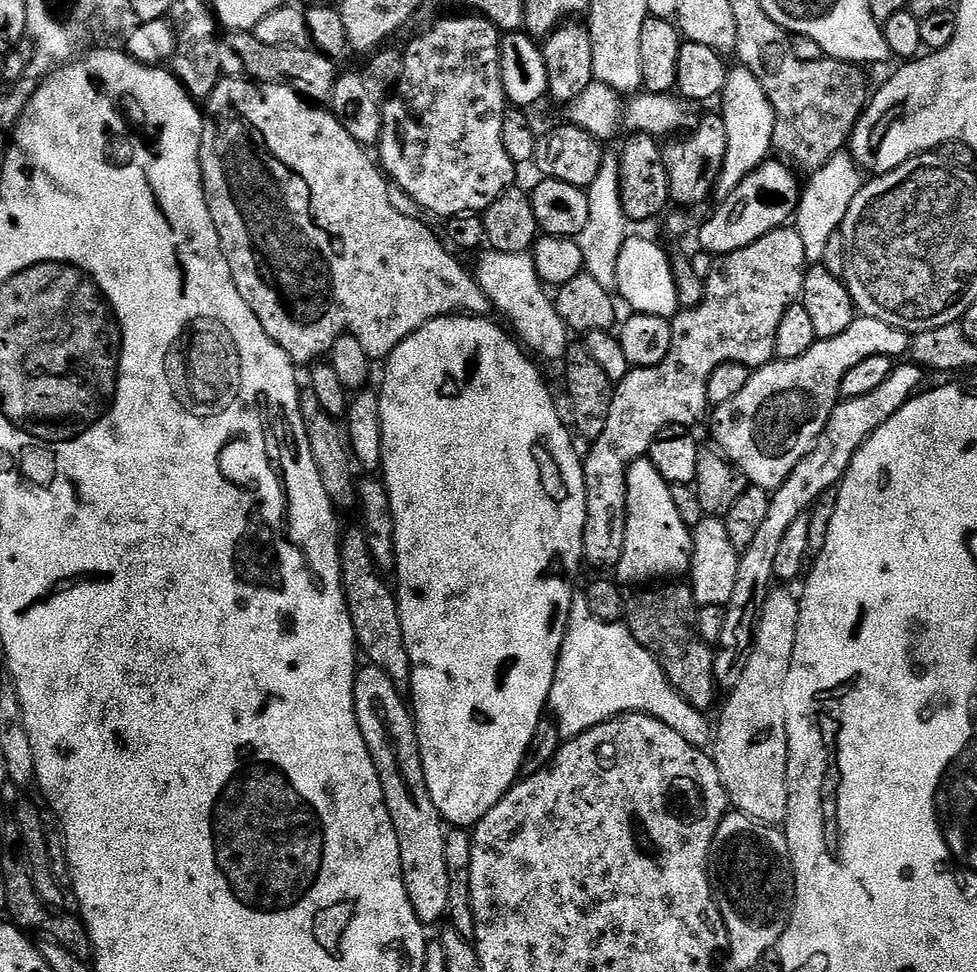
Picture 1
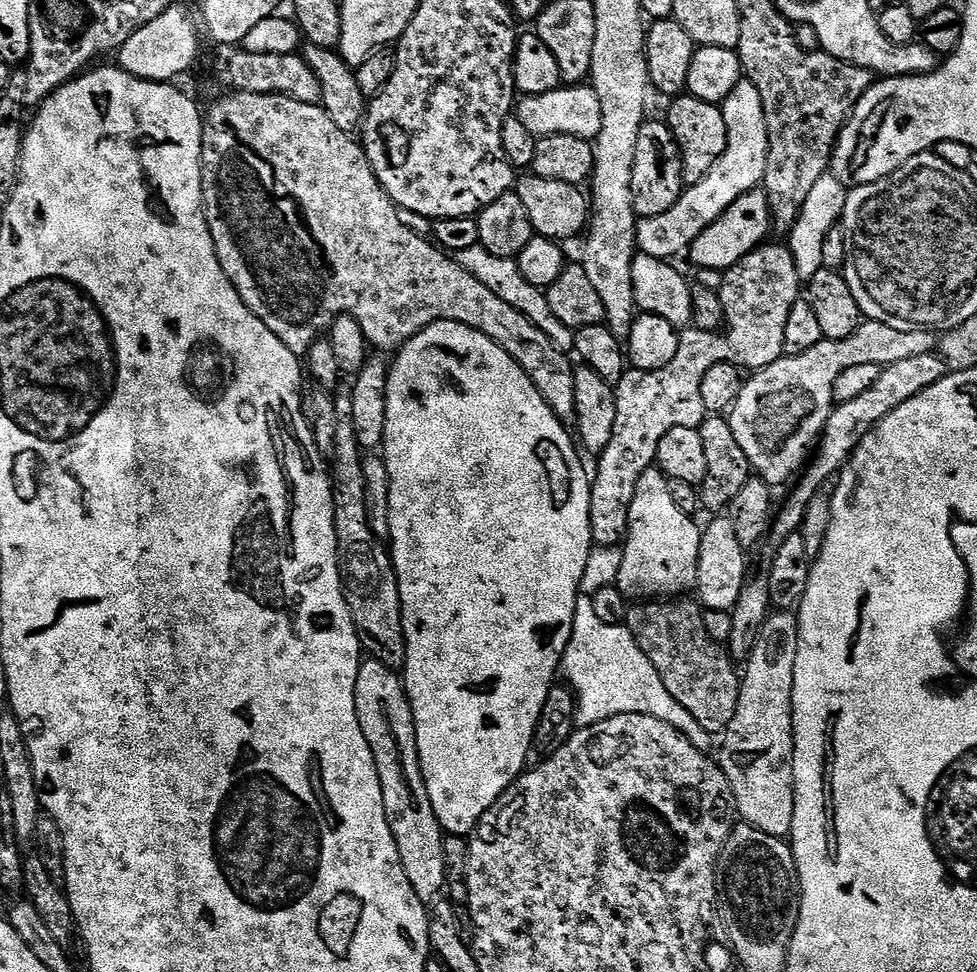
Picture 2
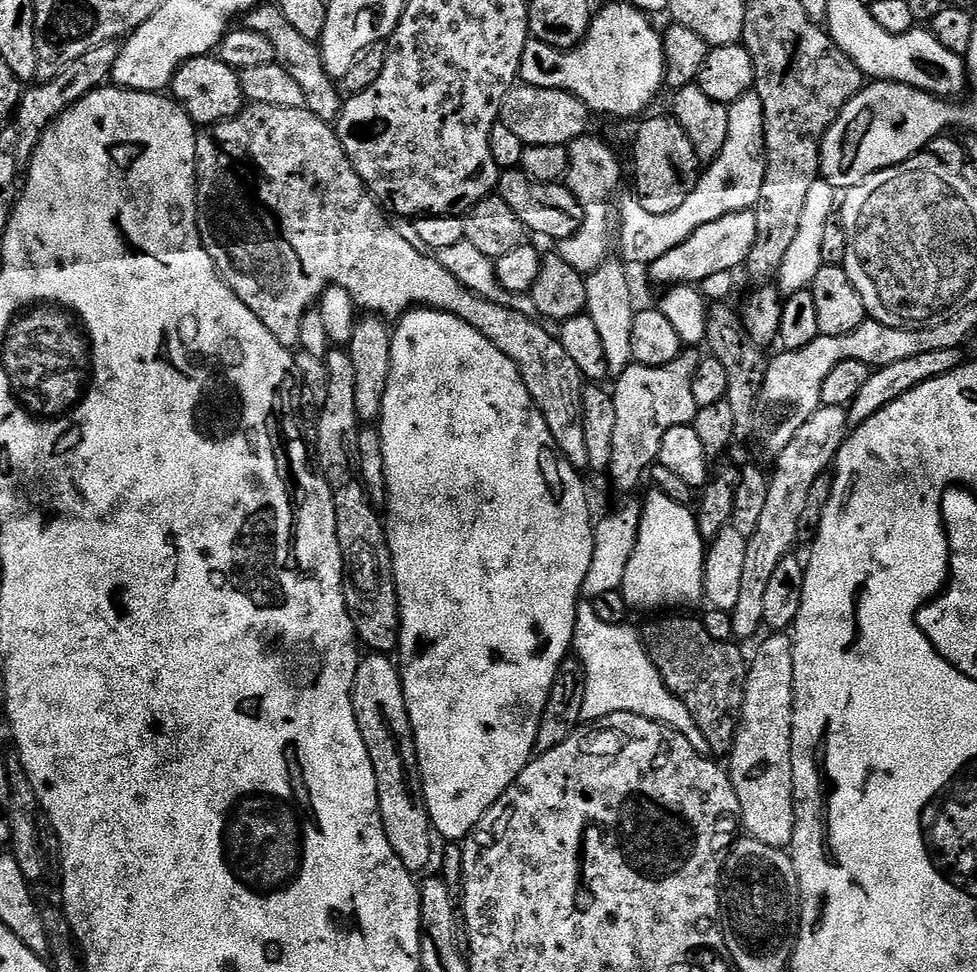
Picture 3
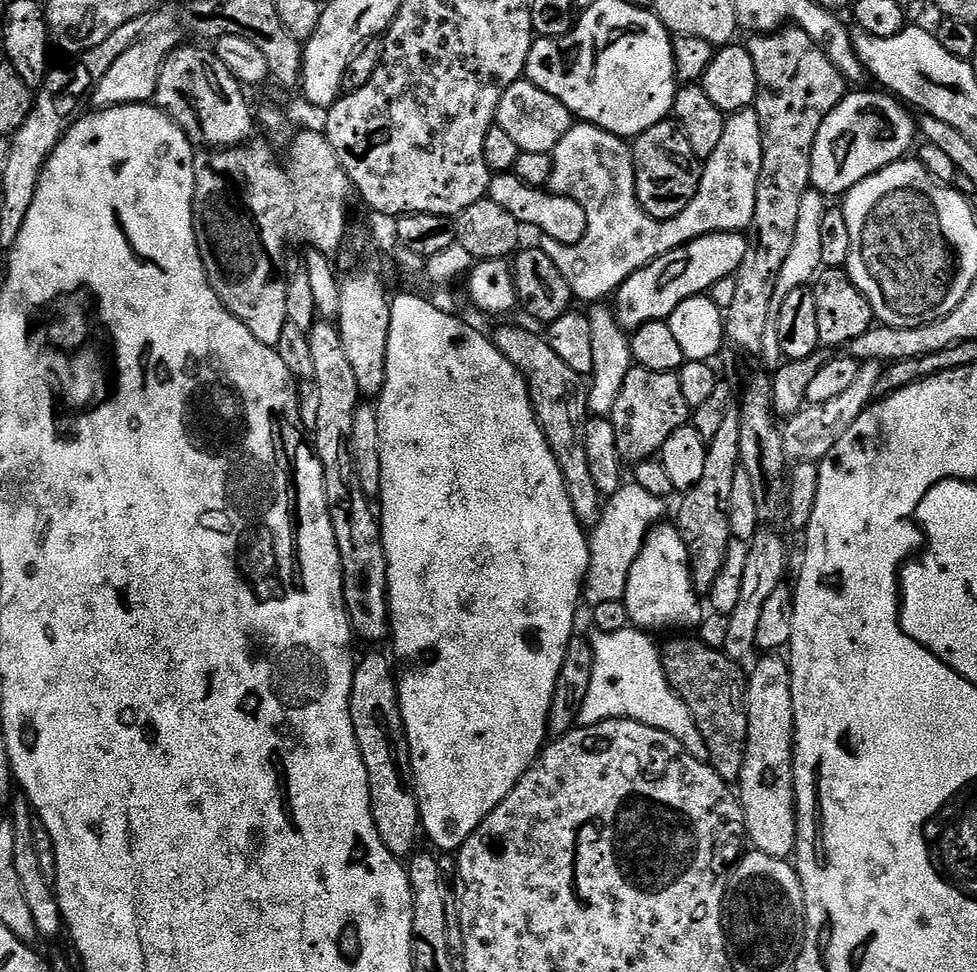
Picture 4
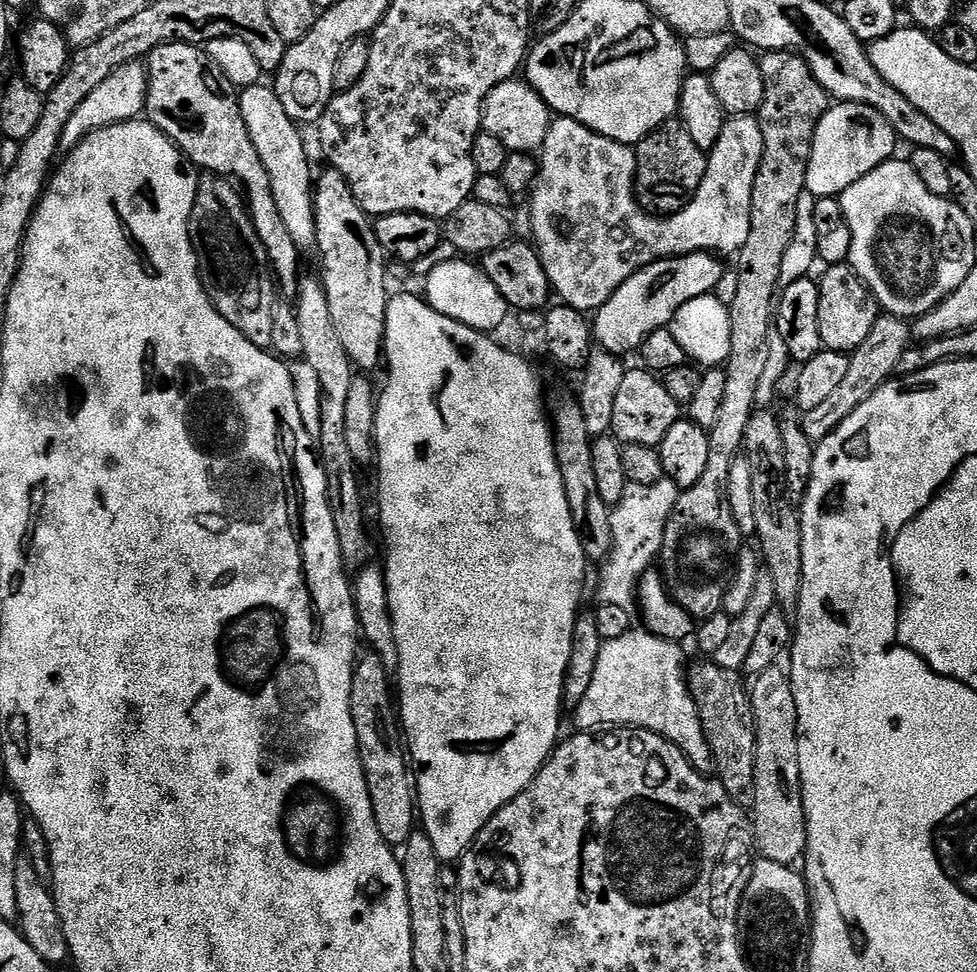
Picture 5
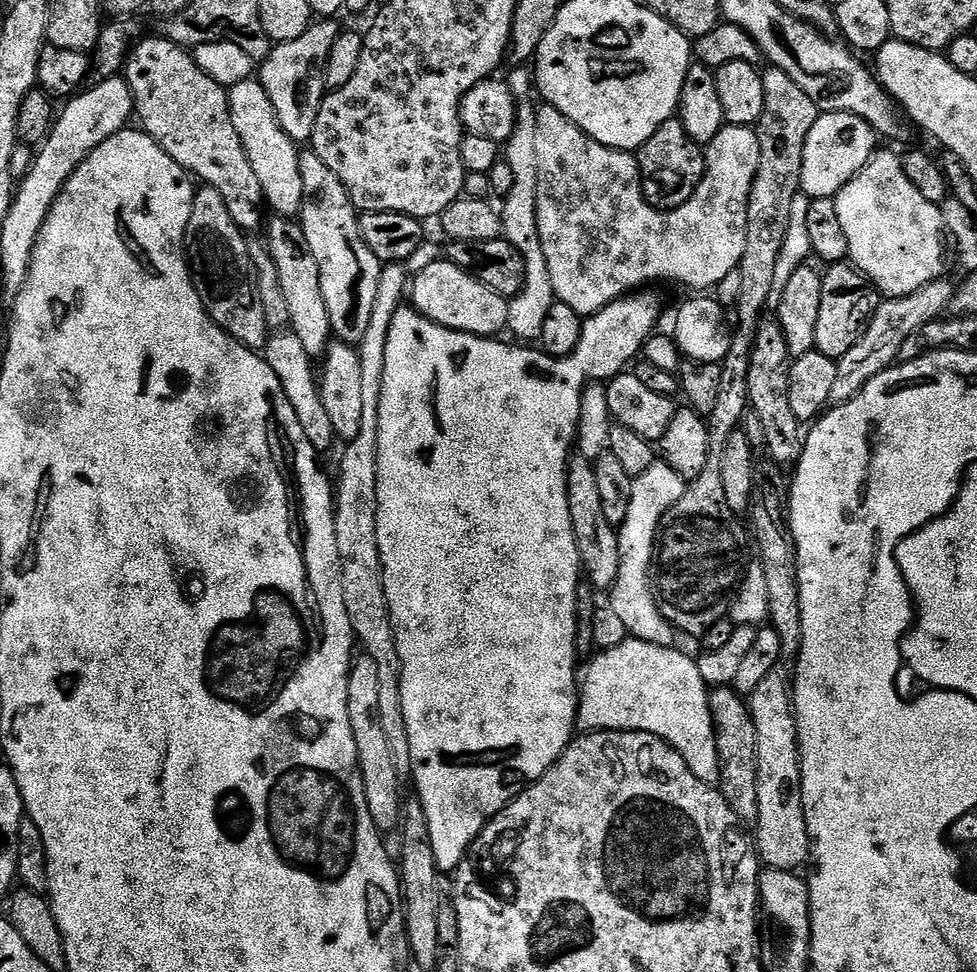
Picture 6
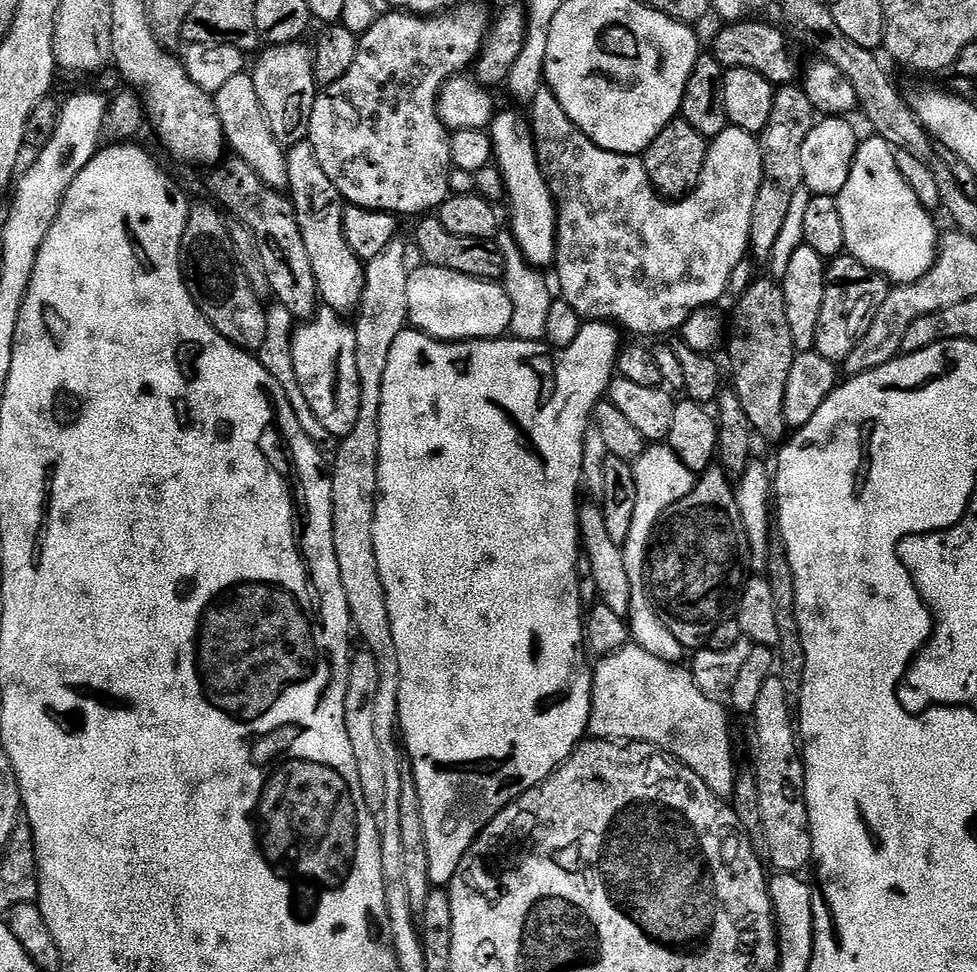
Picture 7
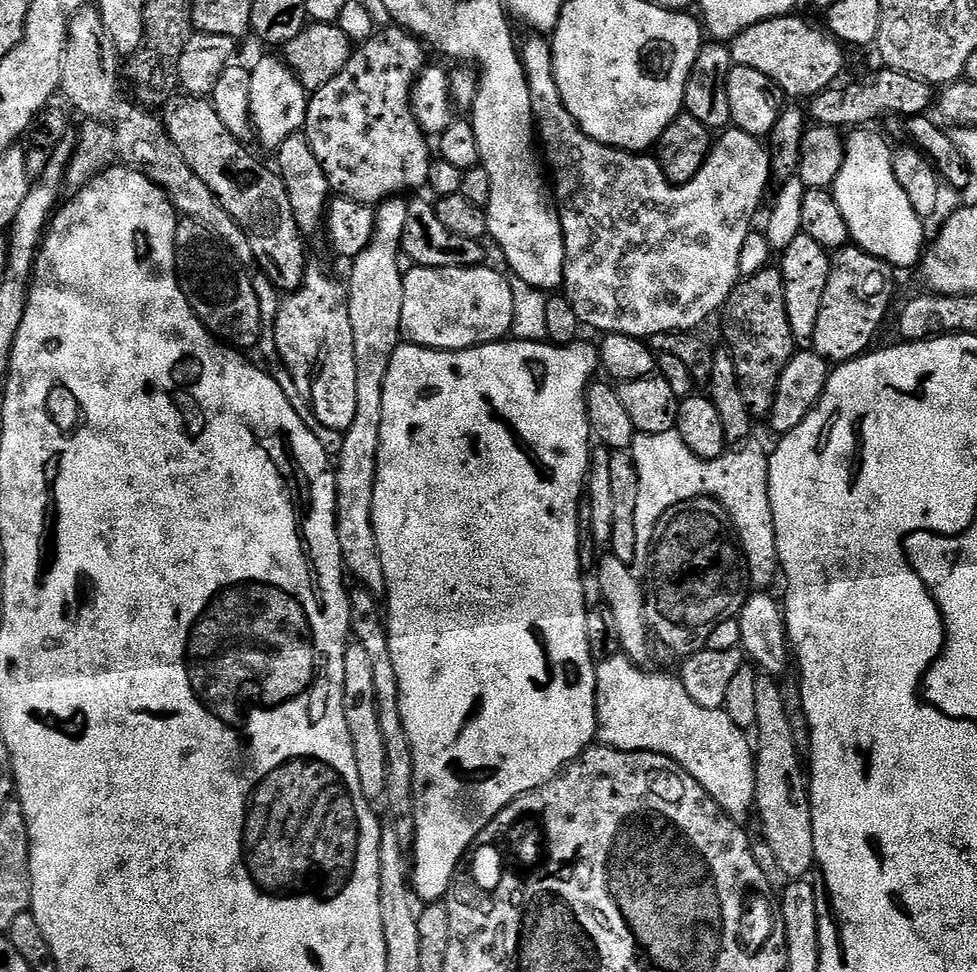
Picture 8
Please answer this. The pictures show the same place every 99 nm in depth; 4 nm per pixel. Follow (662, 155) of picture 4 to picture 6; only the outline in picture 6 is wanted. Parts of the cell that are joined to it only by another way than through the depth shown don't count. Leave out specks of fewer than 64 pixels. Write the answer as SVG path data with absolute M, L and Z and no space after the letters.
M679 118L662 122L662 126L658 126L658 130L654 130L654 134L650 134L648 141L638 150L644 201L661 210L681 208L702 182L705 155L705 149L686 134L686 126L682 126Z

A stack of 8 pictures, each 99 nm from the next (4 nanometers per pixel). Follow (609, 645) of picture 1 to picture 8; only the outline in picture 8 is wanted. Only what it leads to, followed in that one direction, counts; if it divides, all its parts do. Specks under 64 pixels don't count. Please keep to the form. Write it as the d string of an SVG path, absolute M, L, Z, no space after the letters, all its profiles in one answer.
M623 654L597 663L596 735L599 743L605 748L617 748L623 752L653 752L678 762L730 819L744 822L748 815L753 815L756 802L756 754L749 733L734 726L730 714L726 714L723 708L698 706L675 675L663 676L660 672L648 670Z

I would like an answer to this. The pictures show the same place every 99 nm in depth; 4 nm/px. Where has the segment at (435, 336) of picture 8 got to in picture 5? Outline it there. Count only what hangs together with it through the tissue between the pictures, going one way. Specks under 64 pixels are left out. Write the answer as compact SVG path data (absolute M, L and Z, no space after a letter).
M457 258L442 262L434 266L423 277L422 282L424 282L423 299L427 300L431 308L438 310L438 314L446 314L446 318L454 318L470 326L475 332L495 333L495 328L502 327L504 319L510 315L506 298L502 298L498 286L494 286L494 282L490 282L483 267L471 259Z

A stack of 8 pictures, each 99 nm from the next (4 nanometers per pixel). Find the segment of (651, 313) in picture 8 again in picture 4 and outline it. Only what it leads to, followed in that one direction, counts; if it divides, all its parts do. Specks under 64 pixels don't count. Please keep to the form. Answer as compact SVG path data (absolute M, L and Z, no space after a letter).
M755 107L731 113L724 121L722 142L718 142L714 154L703 165L700 189L690 206L674 218L655 220L644 213L636 197L636 175L626 170L625 141L593 124L573 123L550 154L552 172L547 187L582 206L586 212L585 236L576 245L562 245L552 237L541 235L538 247L562 270L562 278L570 282L577 301L603 301L615 293L627 276L670 250L711 232L743 233L751 229L763 149Z

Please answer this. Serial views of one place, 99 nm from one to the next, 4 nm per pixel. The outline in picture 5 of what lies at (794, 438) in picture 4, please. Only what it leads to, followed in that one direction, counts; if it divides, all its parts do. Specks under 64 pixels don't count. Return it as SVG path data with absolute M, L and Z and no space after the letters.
M882 314L874 322L874 330L866 337L866 342L858 346L855 352L848 356L848 369L838 382L838 390L832 391L816 407L815 410L803 413L802 427L804 435L813 442L824 440L843 420L848 418L862 404L878 386L882 386L896 372L898 358L910 346L910 328L901 317Z

